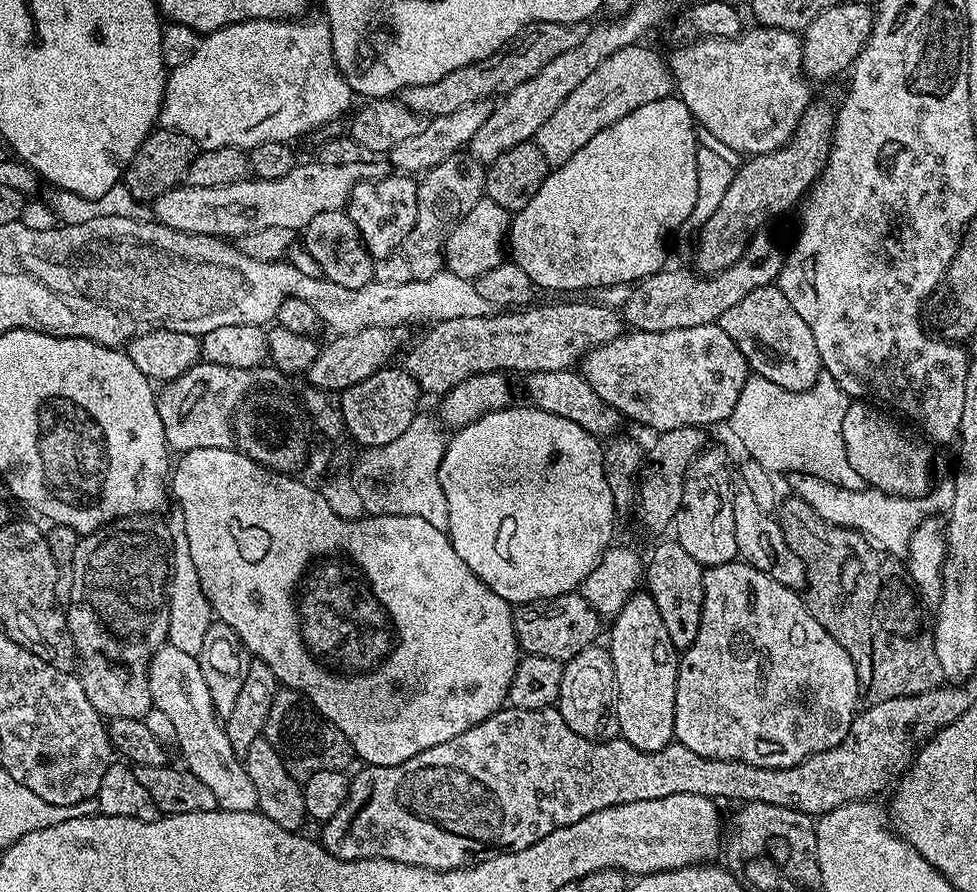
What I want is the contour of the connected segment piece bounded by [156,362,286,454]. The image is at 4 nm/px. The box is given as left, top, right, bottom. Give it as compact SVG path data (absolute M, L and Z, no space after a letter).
M197 362L190 370L186 370L178 378L167 381L163 385L164 389L159 389L156 392L156 409L158 410L158 418L162 418L162 430L164 431L164 440L168 444L169 449L173 453L183 454L190 450L210 450L211 448L230 448L233 447L234 437L232 434L232 420L236 416L236 411L240 405L244 403L247 396L252 395L254 390L276 390L281 386L280 383L285 383L286 377L283 372L279 372L277 368L271 366L261 366L259 368L235 368L234 366L218 366L217 364L209 364L207 362Z

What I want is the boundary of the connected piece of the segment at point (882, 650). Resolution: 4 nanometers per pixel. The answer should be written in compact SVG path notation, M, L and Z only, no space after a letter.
M789 495L787 499L779 501L776 517L786 544L806 566L805 604L814 620L850 654L863 699L868 704L877 704L941 687L945 683L942 666L938 666L932 634L929 625L924 625L924 612L920 609L922 600L908 575L905 561L873 546L865 533L828 523L802 497Z

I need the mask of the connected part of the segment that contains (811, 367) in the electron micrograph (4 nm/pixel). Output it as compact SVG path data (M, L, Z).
M776 284L762 286L754 290L754 294L746 294L742 302L734 302L734 306L730 306L730 310L722 314L718 323L722 330L726 330L726 334L730 334L730 338L734 338L734 346L742 350L749 369L755 375L769 379L770 382L788 391L806 391L814 386L820 376L822 369L818 358L818 346L814 346L814 334L810 334L810 326L802 322L798 310L790 306L786 294Z

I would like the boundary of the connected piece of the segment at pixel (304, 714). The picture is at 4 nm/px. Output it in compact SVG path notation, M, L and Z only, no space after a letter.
M281 687L274 694L270 712L266 715L263 737L272 743L288 773L301 782L310 779L318 770L339 772L347 769L347 764L354 760L352 743L346 734L327 720L307 696L292 688Z

